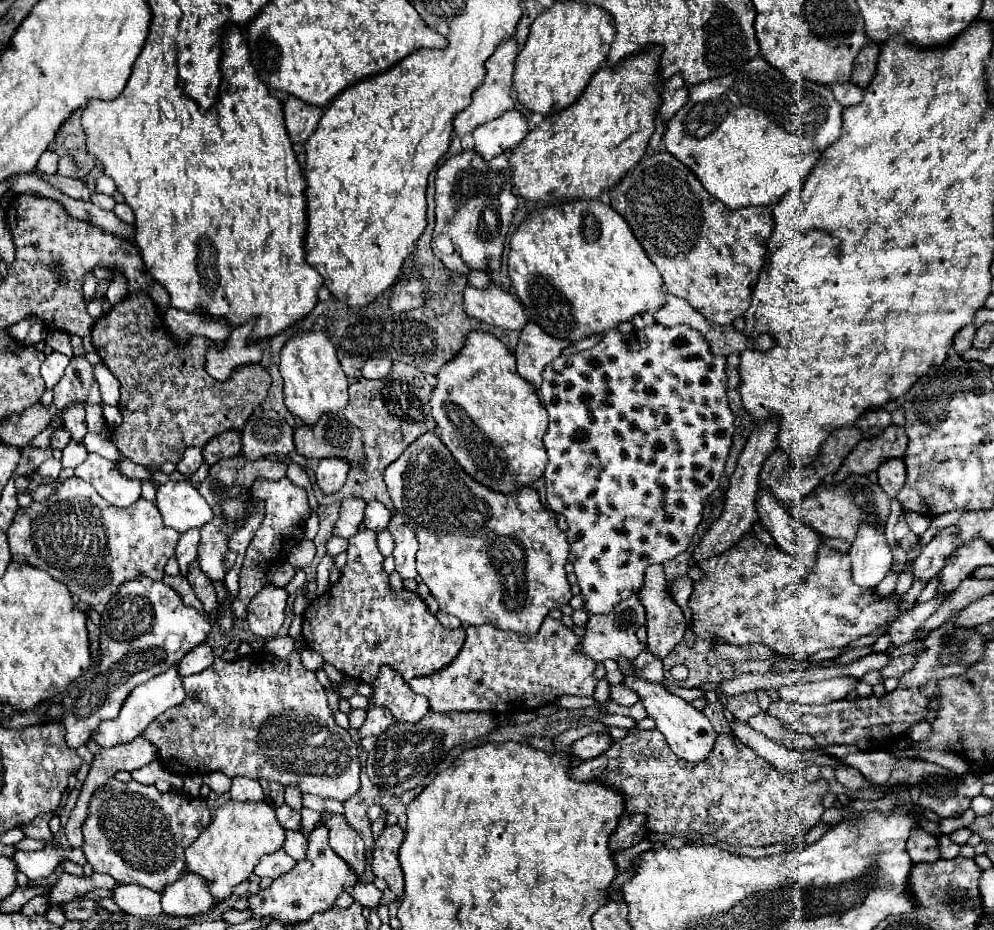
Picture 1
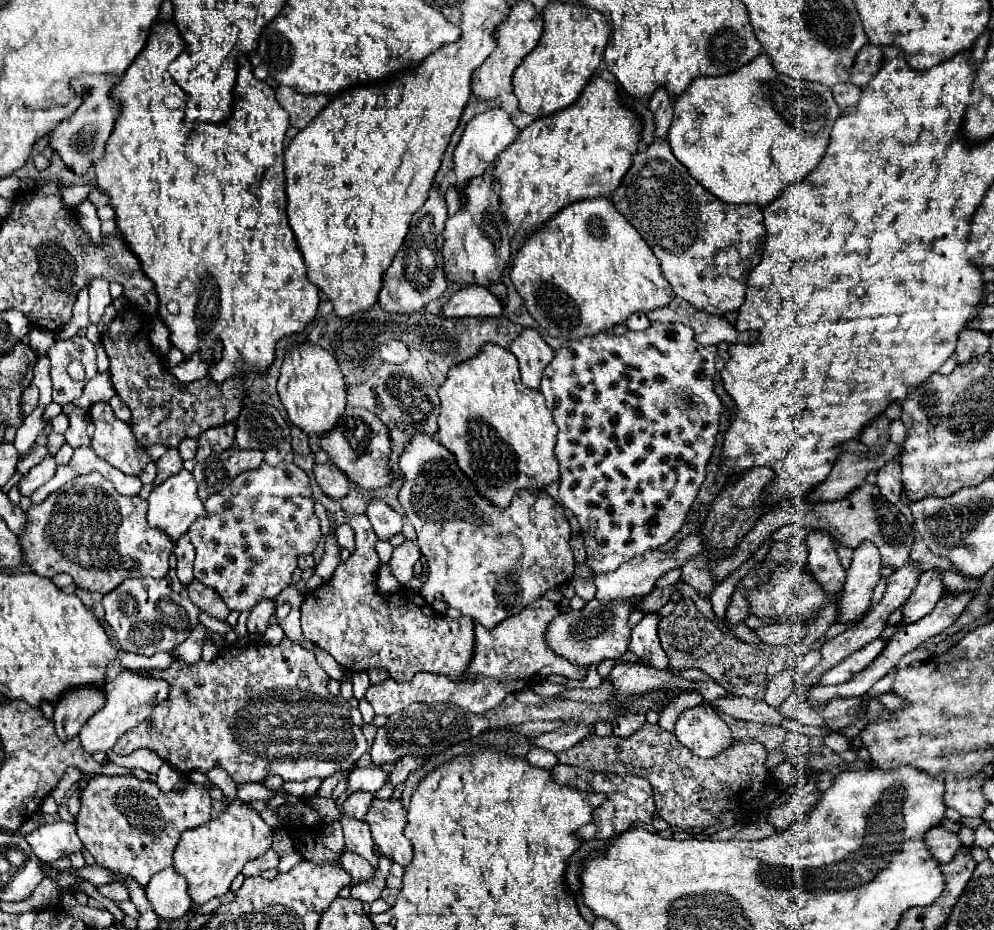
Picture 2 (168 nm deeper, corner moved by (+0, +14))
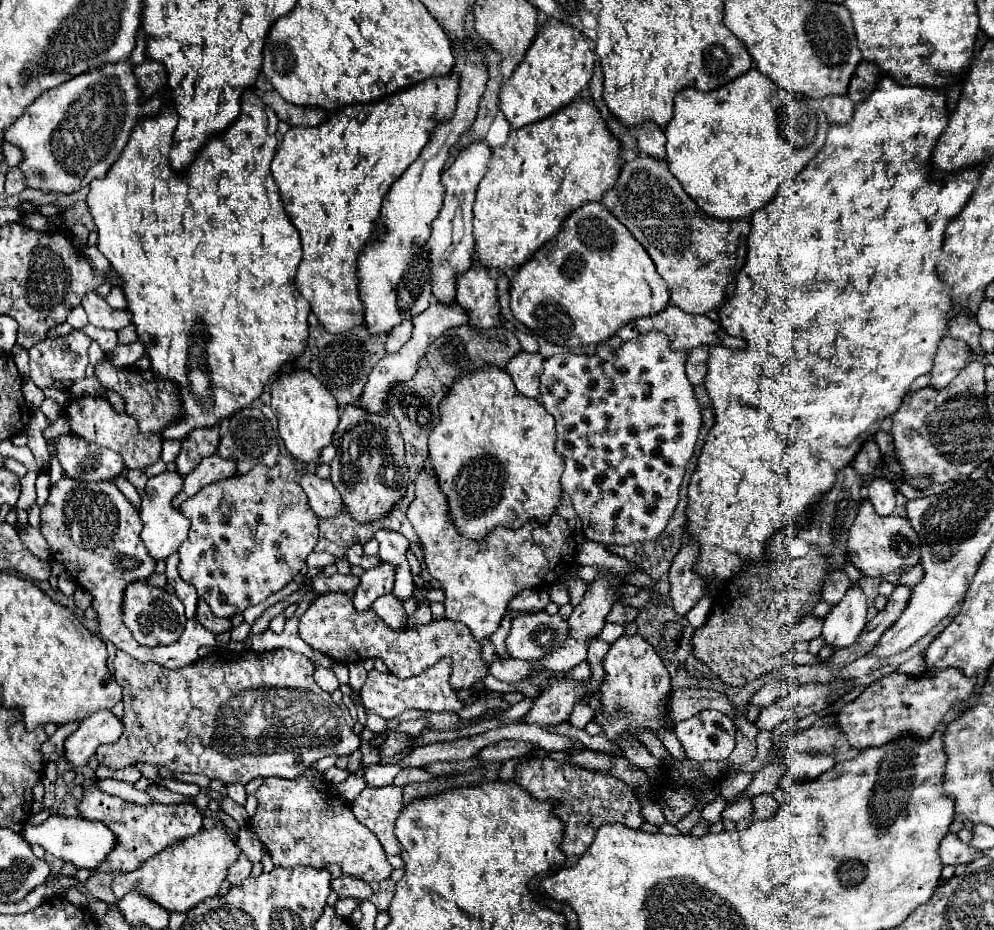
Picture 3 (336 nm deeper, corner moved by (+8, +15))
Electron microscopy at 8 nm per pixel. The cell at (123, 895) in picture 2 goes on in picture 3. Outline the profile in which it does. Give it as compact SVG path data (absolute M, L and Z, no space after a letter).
M212 826L210 830L202 828L198 834L178 840L178 844L172 844L158 856L146 860L142 868L126 876L116 876L112 880L112 892L120 900L126 892L138 888L170 912L188 912L204 898L218 894L222 882L228 876L228 868L240 856L242 850L238 846L238 836L234 836L226 826Z

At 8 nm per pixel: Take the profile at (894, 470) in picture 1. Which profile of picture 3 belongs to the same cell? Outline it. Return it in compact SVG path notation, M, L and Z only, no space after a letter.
M874 478L872 484L868 486L868 492L870 492L868 498L872 500L874 510L880 516L892 514L892 510L894 510L894 496L896 496L896 490L894 490L892 482L888 482L886 478Z

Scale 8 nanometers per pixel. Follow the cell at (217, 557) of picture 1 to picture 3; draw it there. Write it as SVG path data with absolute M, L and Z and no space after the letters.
M258 464L248 474L218 480L202 488L196 496L180 506L192 526L188 538L180 544L178 572L184 582L192 584L202 600L220 618L242 614L248 606L264 602L270 594L282 590L306 566L306 556L318 542L318 516L308 506L308 498L298 484L298 472L282 472L282 466L272 468Z

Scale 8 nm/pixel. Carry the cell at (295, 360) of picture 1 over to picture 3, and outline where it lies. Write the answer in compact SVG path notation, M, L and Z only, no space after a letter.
M294 370L292 374L282 374L270 386L272 412L278 418L280 438L294 458L310 464L318 462L318 452L332 442L332 434L338 426L338 404L332 392L314 376L310 370Z

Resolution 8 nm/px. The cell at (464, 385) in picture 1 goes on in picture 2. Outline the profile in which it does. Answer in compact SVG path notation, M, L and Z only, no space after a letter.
M484 345L482 353L450 369L444 385L438 389L442 411L438 417L438 441L456 457L456 465L470 477L472 485L492 505L506 507L520 489L542 491L560 479L558 459L554 455L558 427L540 391L528 389L520 381L516 357L498 345Z

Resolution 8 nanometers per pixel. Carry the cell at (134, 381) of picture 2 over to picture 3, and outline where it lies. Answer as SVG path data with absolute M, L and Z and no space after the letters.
M102 358L96 364L96 378L102 382L104 388L124 398L126 414L130 414L138 422L138 428L142 434L162 434L164 428L184 418L180 390L174 382L170 382L170 388L166 388L166 382L164 382L164 386L160 384L160 390L152 390L152 384L146 382L140 372L134 372L132 368L118 368L108 358Z

